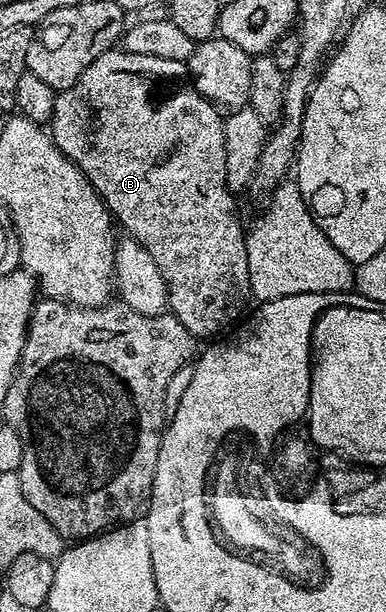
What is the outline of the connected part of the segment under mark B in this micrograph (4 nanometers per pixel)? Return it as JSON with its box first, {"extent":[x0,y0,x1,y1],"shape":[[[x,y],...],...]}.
{"extent":[51,47,253,339],"shape":[[[114,47],[99,55],[99,59],[95,59],[95,63],[91,63],[91,67],[87,67],[87,71],[83,71],[83,75],[79,75],[79,79],[71,87],[58,92],[51,122],[51,136],[59,151],[63,151],[63,155],[70,157],[83,171],[83,175],[87,175],[87,179],[113,214],[116,224],[122,230],[125,228],[129,232],[126,234],[132,240],[138,241],[147,251],[147,255],[151,255],[151,259],[155,259],[155,267],[163,271],[163,279],[167,283],[169,292],[169,309],[173,316],[179,319],[179,323],[187,327],[187,331],[194,339],[201,339],[201,337],[213,339],[220,334],[217,333],[220,329],[228,330],[242,316],[240,313],[245,308],[246,310],[250,308],[249,301],[251,302],[253,297],[251,271],[247,271],[247,243],[245,242],[247,233],[244,228],[241,230],[241,221],[237,218],[237,205],[233,202],[234,190],[225,186],[227,143],[223,139],[224,130],[225,122],[217,106],[210,103],[203,95],[199,95],[199,91],[193,88],[186,62],[159,59],[155,55],[135,55],[127,52],[124,47]]]}

